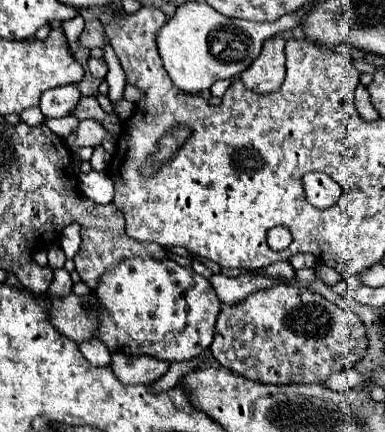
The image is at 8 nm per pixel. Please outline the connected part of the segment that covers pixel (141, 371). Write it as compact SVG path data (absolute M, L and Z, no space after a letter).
M113 353L111 367L117 375L117 379L125 385L147 385L159 381L167 369L169 363L161 359L151 359L149 355L123 355Z

